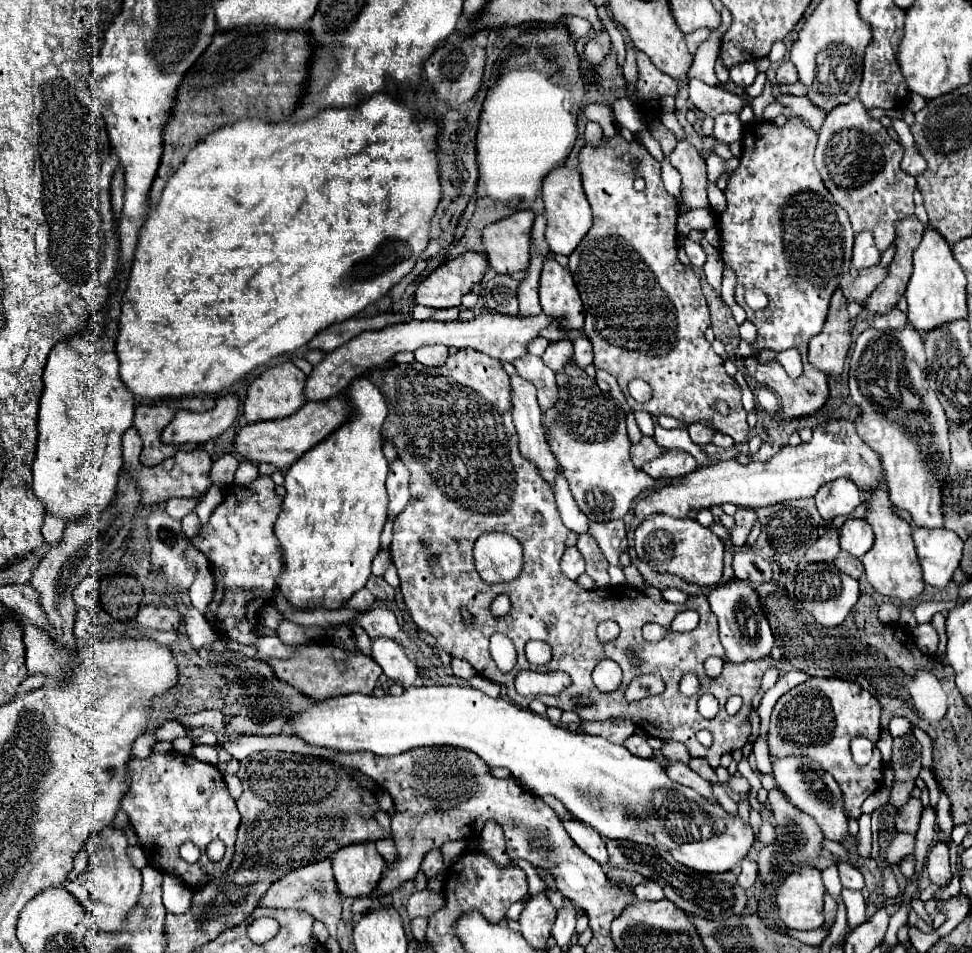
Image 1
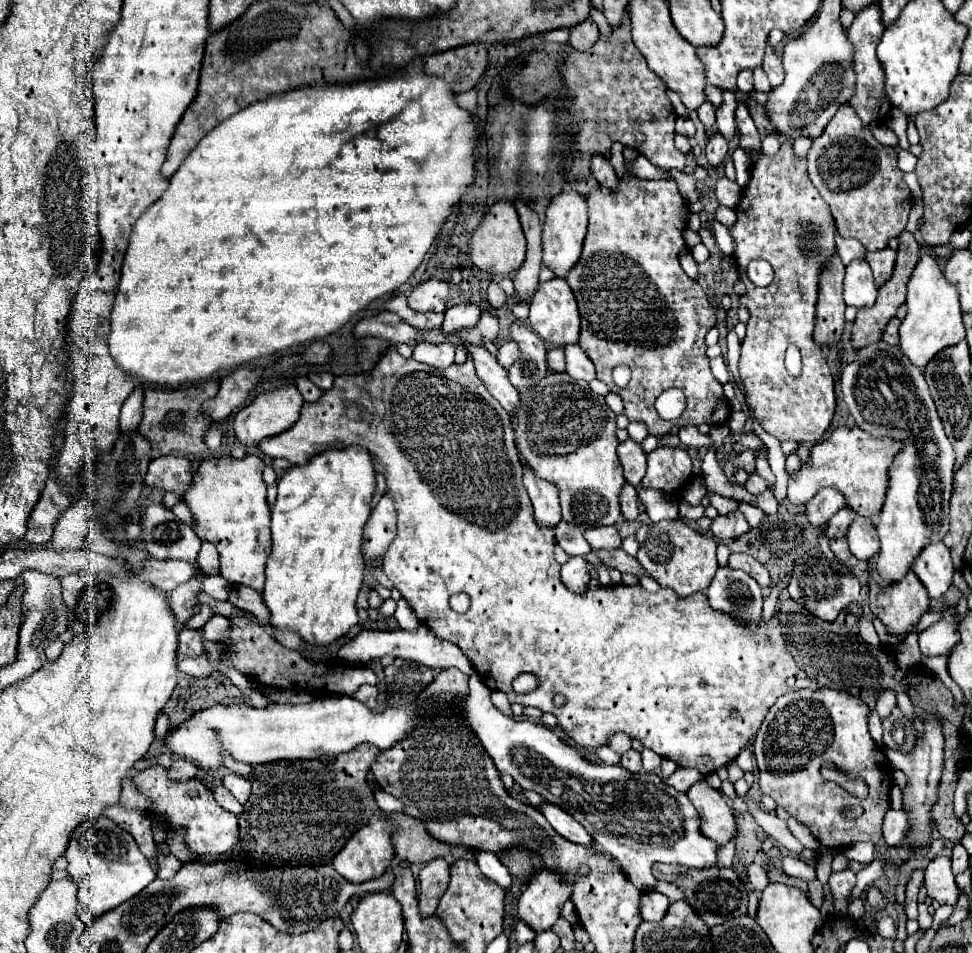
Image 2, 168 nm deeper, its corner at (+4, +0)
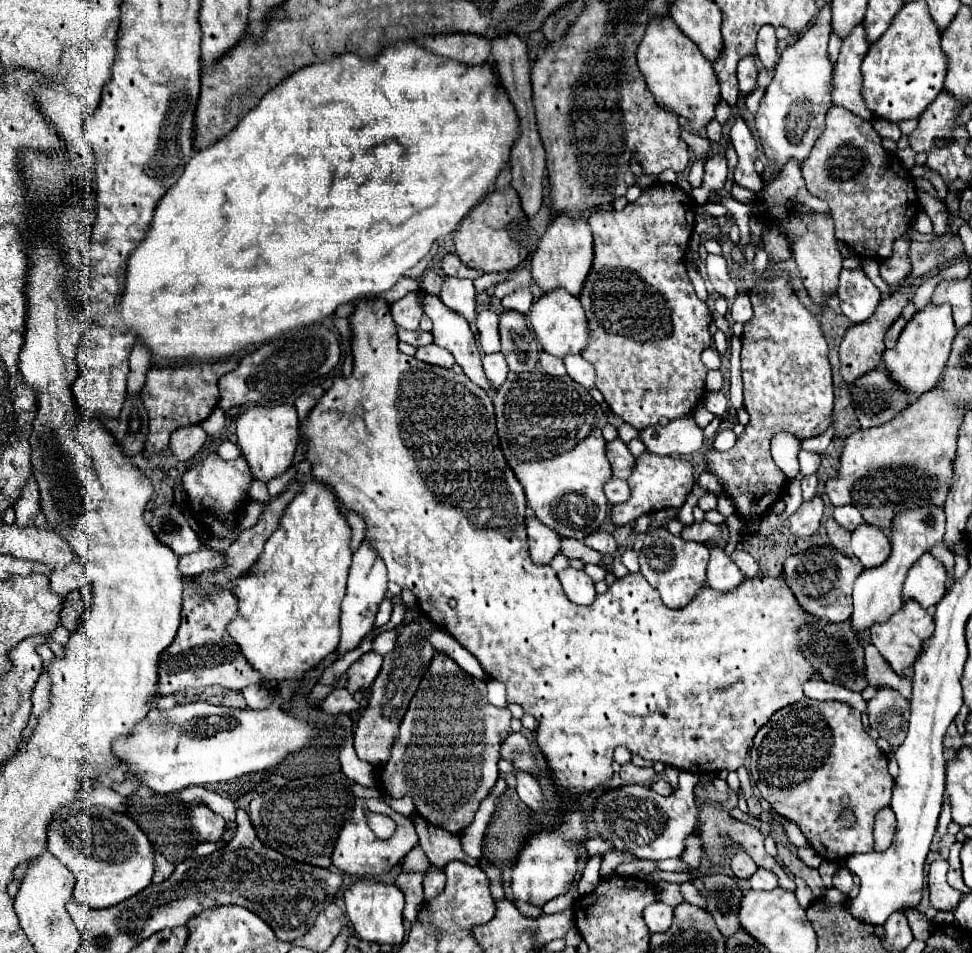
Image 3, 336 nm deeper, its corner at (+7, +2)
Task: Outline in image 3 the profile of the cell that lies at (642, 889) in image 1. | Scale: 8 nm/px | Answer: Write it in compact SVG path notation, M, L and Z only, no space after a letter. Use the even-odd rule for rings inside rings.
M658 901L658 903L652 903L644 909L644 921L650 929L650 933L662 933L662 931L668 931L670 923L672 923L672 917L674 917L674 909L668 907L666 903Z

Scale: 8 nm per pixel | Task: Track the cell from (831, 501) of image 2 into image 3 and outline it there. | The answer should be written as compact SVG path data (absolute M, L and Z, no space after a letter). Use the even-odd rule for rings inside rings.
M818 495L810 501L804 501L798 507L798 511L790 517L790 531L796 537L810 537L820 527L822 511L824 511L824 503Z

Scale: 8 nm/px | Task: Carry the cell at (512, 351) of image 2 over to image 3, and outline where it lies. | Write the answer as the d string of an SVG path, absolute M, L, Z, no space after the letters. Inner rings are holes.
M500 353L484 355L482 363L484 363L484 373L486 373L486 377L488 377L490 385L498 389L498 387L504 383L504 379L506 379L506 373L508 373L508 365L506 365L504 357L502 357Z

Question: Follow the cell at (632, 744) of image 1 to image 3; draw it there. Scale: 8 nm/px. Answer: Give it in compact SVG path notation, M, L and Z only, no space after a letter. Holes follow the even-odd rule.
M628 763L620 769L620 777L622 777L624 785L648 785L656 777L656 773L654 773L654 769L636 767L636 765Z

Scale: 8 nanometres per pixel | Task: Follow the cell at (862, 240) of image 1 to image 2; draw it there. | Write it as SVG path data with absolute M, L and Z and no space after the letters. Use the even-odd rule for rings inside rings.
M853 259L847 265L845 275L845 303L853 307L871 307L877 299L877 289L873 283L871 267L865 259Z

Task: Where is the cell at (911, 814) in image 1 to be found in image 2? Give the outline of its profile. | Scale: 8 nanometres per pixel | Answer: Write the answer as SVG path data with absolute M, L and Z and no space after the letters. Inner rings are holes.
M889 809L883 821L883 839L887 845L901 845L905 839L905 829L909 829L909 817L905 817L905 809L895 811Z

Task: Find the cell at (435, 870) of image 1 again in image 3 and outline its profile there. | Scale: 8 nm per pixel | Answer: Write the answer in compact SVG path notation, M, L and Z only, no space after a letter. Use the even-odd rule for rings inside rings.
M442 869L428 871L424 875L424 901L430 901L432 897L436 897L444 889L444 883L446 883L446 875Z

